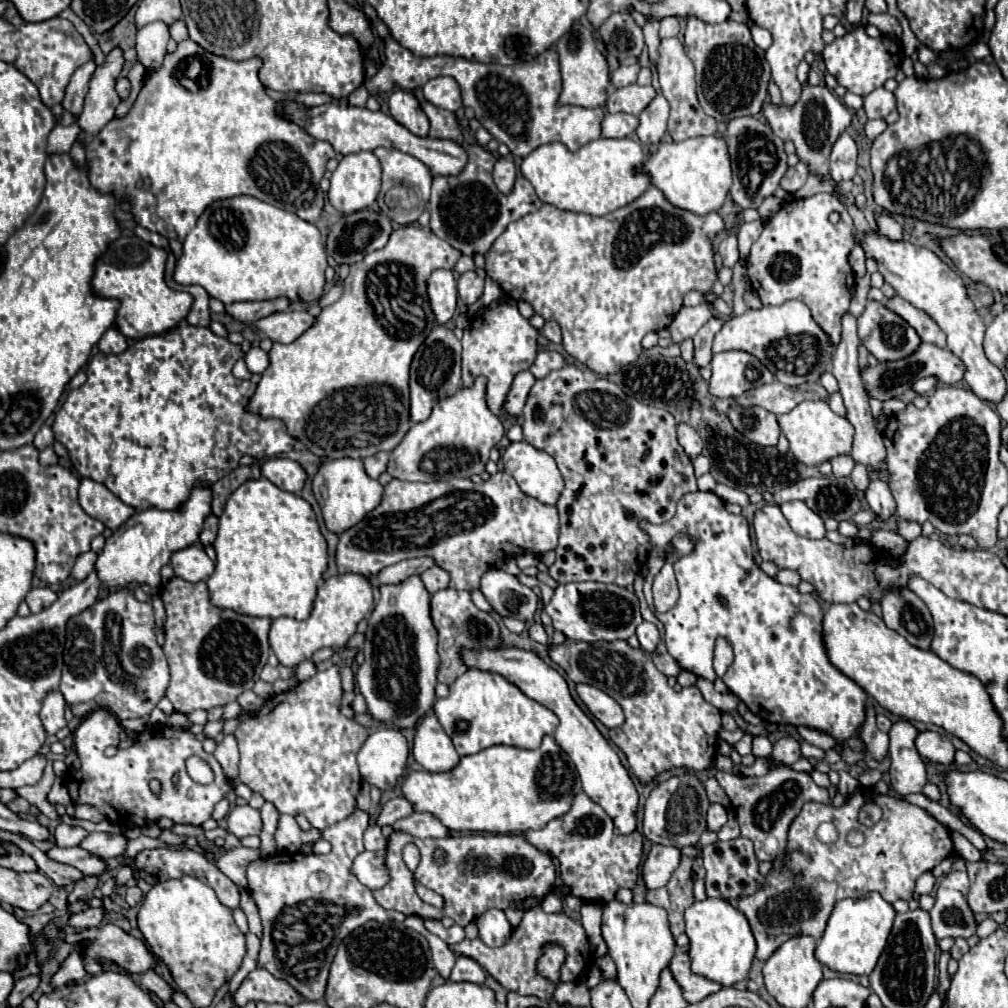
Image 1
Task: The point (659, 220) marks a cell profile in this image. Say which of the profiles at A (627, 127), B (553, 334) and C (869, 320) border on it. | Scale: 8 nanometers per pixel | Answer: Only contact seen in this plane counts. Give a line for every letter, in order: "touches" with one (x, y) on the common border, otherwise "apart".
A: apart
B: touches (559, 326)
C: apart

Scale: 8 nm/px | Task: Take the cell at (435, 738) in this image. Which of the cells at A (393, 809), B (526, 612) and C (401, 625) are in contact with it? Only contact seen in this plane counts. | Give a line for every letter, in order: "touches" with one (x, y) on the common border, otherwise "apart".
A: apart
B: apart
C: touches (421, 719)

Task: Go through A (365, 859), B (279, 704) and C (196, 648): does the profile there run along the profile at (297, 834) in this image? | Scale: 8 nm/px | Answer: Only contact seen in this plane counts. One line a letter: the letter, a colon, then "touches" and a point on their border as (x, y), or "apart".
A: apart
B: touches (288, 813)
C: apart

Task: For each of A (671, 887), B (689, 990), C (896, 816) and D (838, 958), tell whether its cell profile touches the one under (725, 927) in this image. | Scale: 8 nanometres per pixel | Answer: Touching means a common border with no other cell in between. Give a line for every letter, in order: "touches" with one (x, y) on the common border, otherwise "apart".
A: touches (684, 916)
B: touches (699, 974)
C: touches (749, 926)
D: apart

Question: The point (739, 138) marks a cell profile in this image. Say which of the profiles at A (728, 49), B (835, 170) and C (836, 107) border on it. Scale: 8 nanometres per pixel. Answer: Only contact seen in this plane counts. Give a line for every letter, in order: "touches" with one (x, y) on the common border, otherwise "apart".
A: touches (742, 116)
B: apart
C: touches (771, 129)

